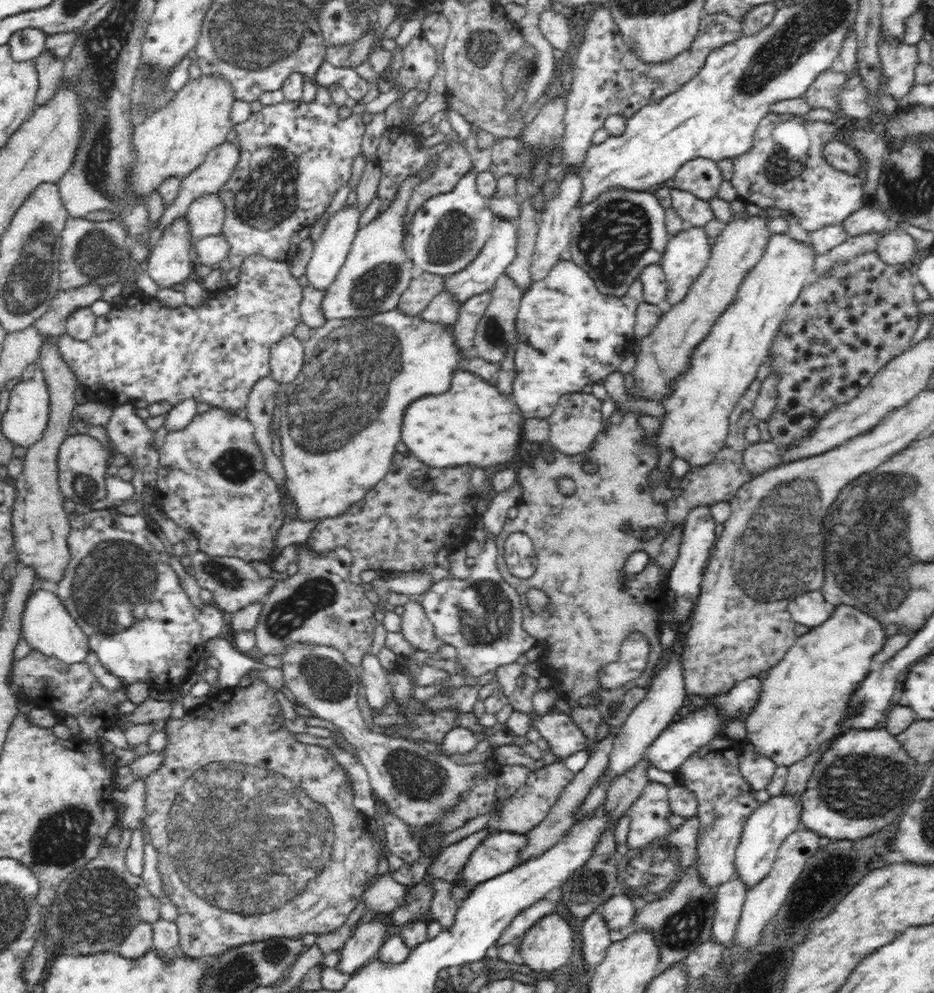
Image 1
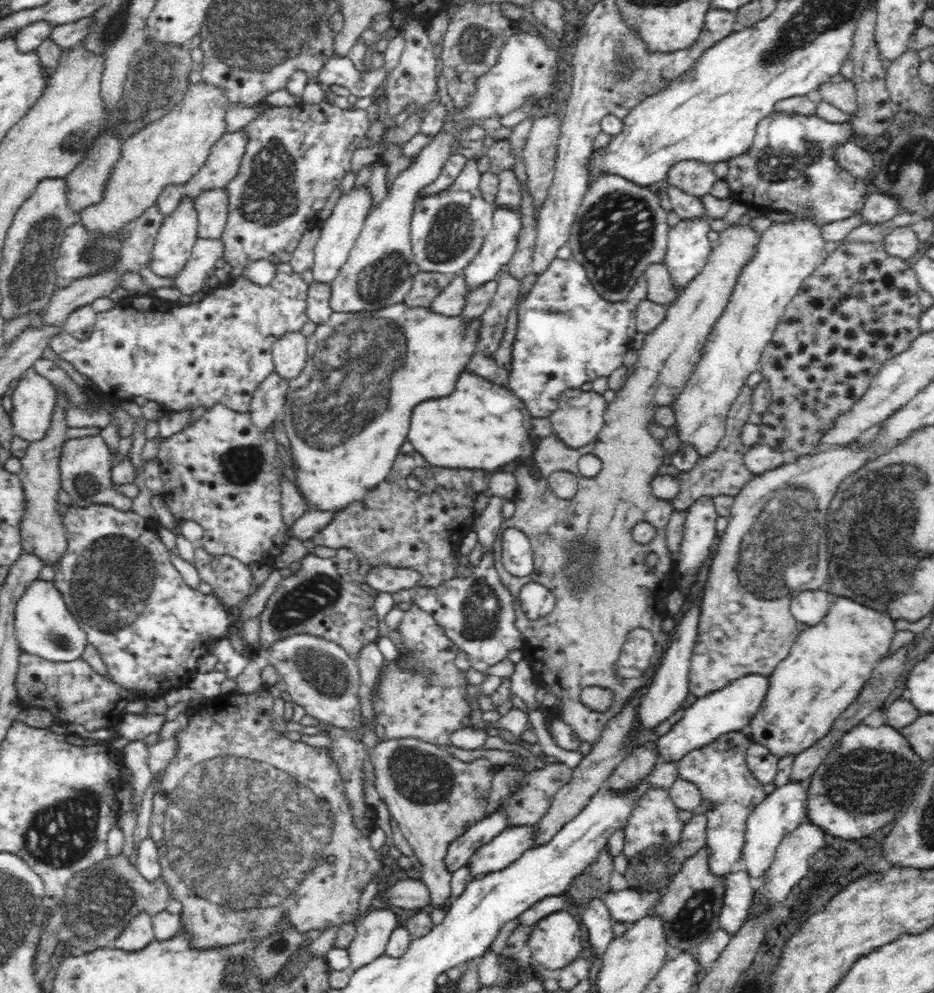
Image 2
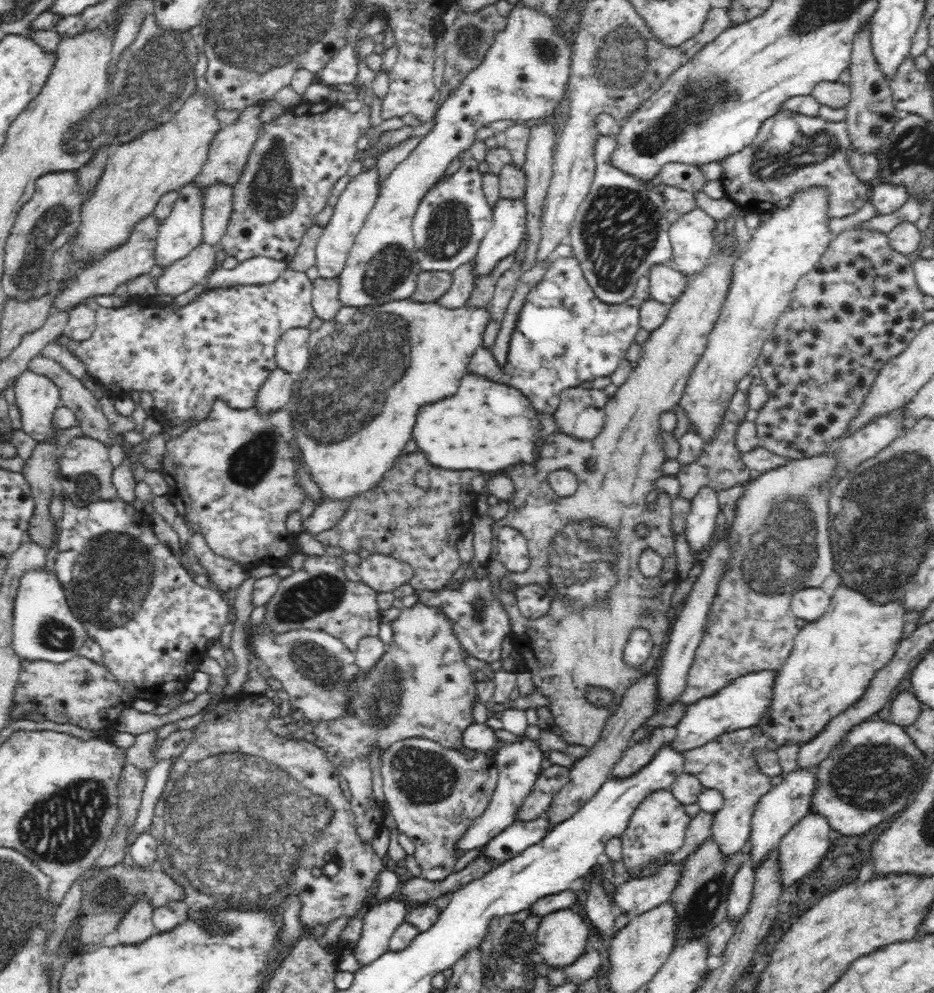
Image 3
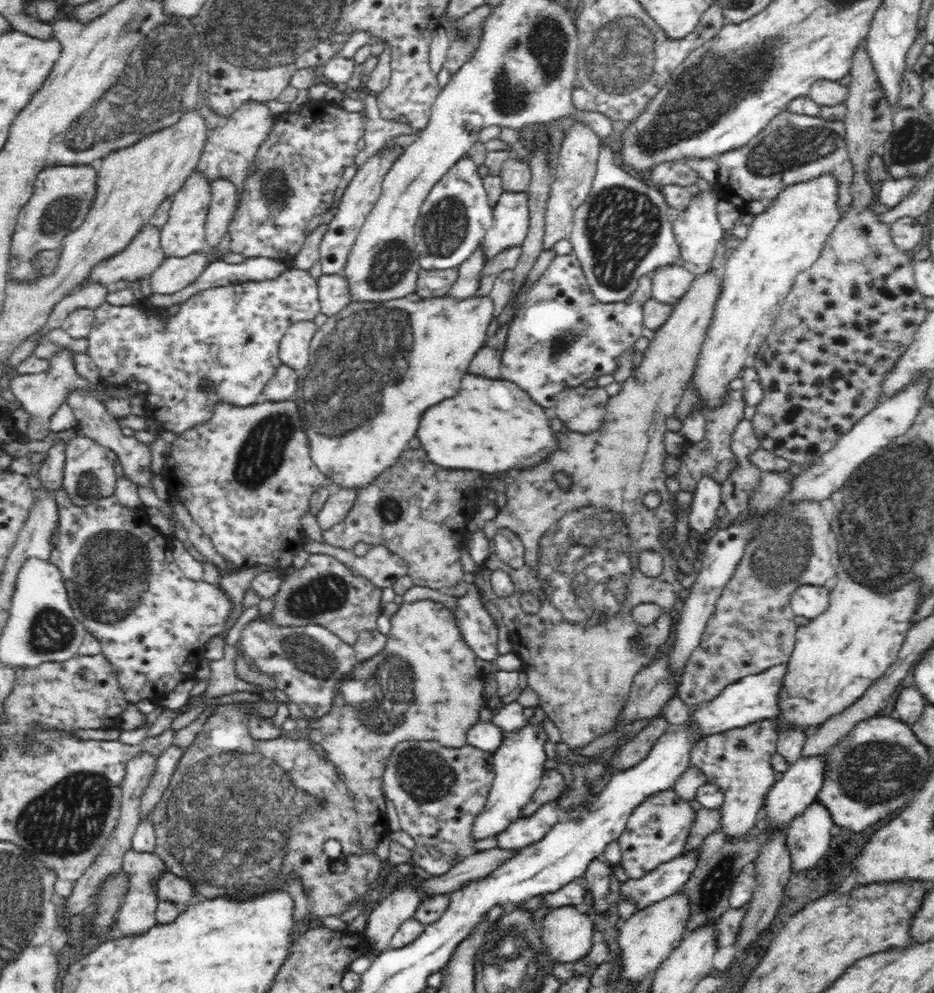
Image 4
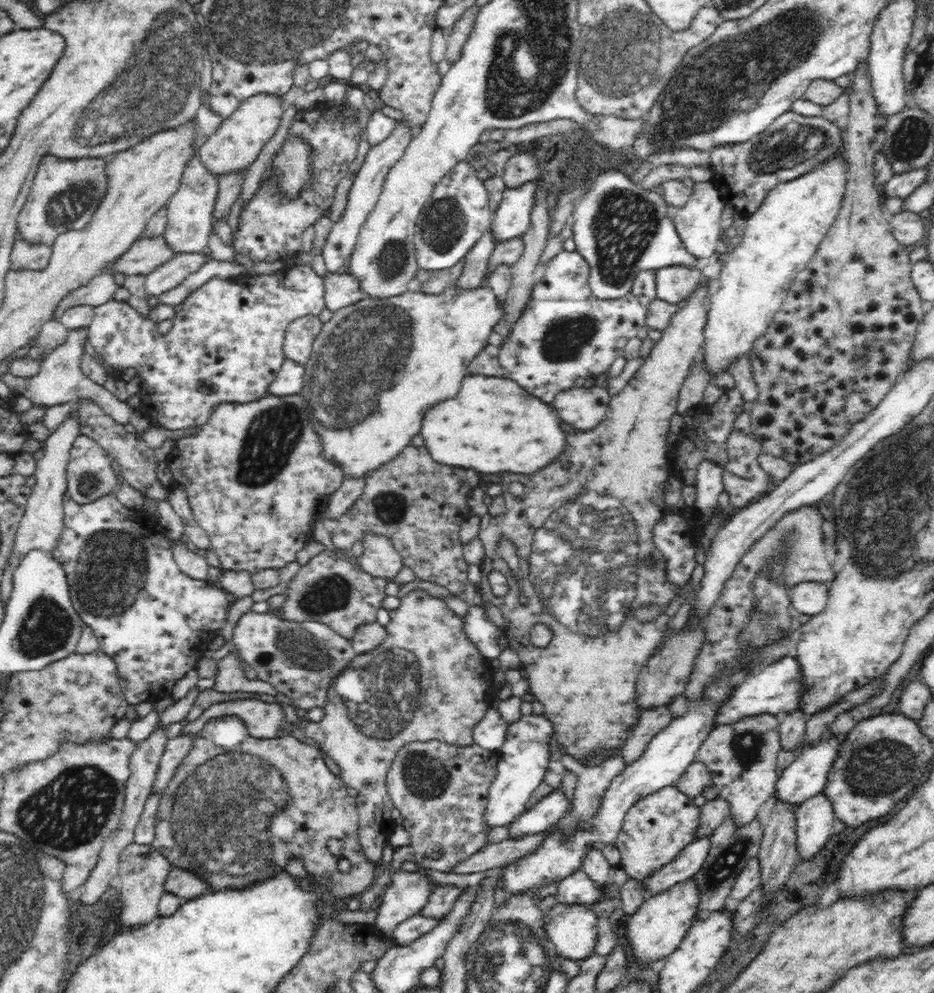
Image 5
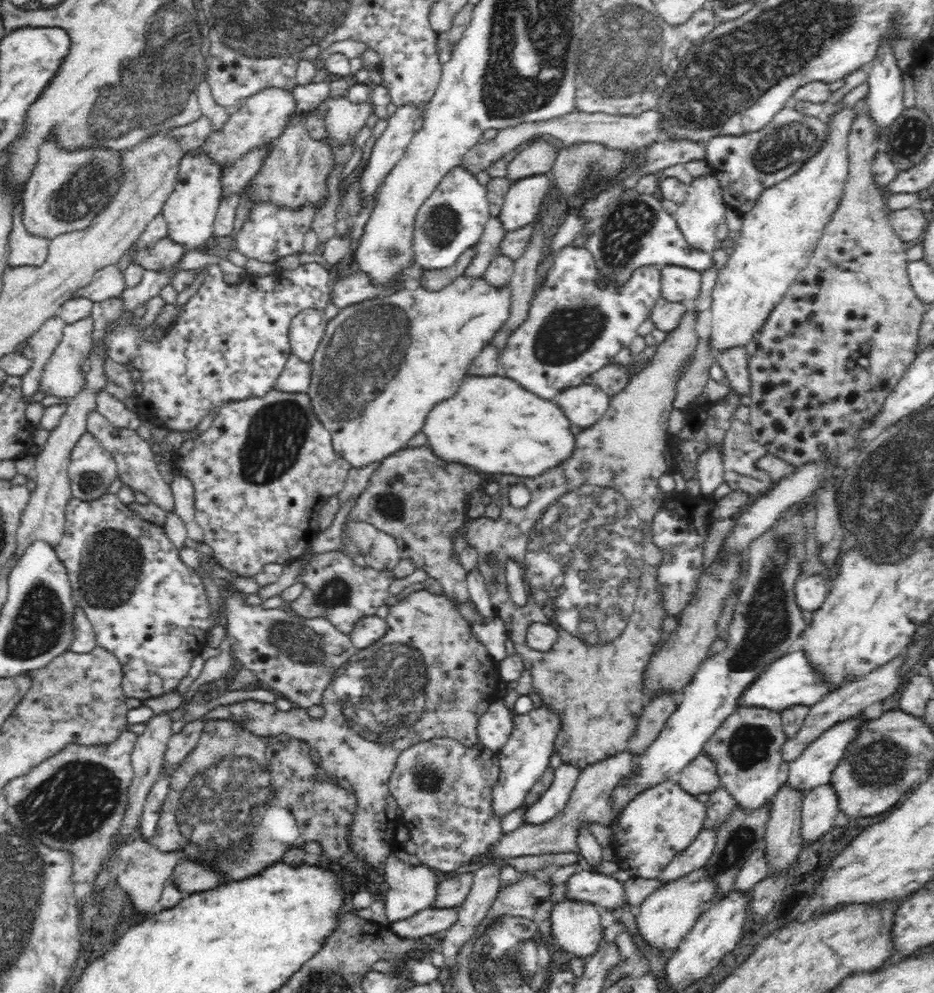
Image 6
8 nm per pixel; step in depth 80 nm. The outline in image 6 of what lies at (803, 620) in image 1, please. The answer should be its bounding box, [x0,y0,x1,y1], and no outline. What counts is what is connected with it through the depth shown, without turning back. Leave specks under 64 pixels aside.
[794,575,830,612]

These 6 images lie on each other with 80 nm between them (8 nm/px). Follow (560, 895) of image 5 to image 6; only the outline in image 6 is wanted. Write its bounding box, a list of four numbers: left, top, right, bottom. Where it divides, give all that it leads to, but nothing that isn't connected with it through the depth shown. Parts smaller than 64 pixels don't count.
[564,872,627,910]

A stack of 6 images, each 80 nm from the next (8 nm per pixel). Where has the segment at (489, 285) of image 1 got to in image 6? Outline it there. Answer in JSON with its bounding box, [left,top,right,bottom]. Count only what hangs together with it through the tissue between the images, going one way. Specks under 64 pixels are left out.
[498,173,550,234]

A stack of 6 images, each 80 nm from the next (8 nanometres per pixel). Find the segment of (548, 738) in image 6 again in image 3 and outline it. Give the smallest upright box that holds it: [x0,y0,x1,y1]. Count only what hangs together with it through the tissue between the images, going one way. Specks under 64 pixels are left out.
[457,738,546,855]

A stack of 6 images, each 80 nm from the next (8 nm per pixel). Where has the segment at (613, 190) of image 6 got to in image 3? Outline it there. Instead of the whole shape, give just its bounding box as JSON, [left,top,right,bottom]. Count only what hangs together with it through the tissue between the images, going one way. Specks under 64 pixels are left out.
[567,136,673,304]

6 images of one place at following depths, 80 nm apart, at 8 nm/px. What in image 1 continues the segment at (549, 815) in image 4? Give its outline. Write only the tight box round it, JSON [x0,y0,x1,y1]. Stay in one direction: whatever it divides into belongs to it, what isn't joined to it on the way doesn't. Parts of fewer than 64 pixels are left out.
[450,832,526,905]

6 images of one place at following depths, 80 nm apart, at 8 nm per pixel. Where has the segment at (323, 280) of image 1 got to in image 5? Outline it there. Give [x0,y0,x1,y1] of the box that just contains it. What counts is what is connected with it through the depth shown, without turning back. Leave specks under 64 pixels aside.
[321,116,412,273]

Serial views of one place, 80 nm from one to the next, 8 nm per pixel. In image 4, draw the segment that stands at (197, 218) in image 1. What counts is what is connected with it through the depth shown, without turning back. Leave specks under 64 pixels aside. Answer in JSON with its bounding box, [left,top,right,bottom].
[205,179,238,247]

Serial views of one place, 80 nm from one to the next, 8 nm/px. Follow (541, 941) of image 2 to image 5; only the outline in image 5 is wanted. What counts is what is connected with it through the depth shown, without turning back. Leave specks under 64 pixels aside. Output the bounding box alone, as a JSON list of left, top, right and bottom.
[543,903,596,961]

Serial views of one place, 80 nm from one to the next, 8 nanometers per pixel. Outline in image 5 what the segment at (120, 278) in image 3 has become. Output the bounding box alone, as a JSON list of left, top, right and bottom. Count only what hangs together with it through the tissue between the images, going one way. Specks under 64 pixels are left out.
[103,235,174,276]

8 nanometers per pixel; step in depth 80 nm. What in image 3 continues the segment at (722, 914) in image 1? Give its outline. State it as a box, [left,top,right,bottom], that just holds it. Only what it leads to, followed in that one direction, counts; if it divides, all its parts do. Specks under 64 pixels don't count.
[726,864,755,923]

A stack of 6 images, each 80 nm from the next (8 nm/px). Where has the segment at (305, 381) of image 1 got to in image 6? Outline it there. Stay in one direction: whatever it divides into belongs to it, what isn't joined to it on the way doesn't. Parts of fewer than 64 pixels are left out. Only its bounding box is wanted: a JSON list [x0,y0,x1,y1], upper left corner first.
[307,276,511,469]

